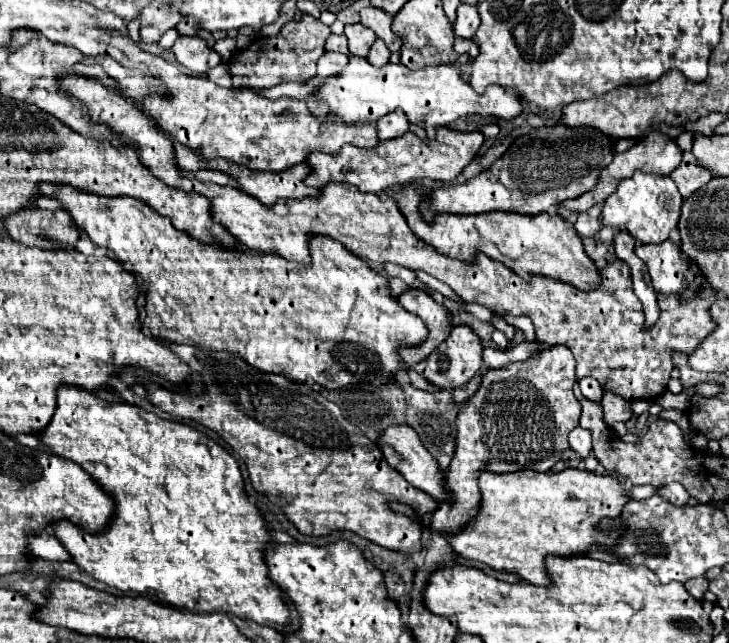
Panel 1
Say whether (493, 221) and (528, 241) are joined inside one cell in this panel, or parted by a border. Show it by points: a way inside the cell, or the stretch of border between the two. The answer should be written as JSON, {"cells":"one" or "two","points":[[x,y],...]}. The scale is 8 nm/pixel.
{"cells":"one","points":[[514,222]]}

